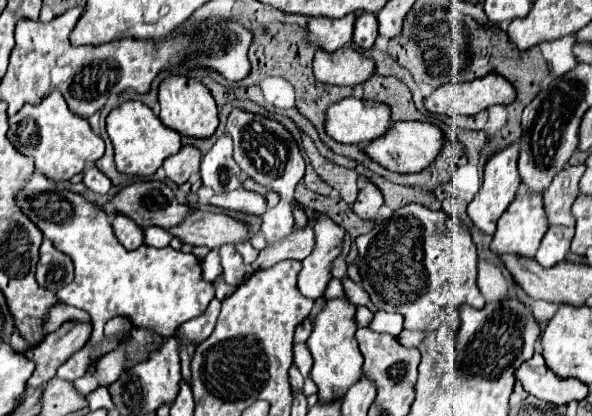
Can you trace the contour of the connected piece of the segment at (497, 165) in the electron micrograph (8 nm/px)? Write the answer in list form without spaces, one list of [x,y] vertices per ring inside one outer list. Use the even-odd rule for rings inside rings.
[[[512,143],[500,151],[496,151],[488,161],[486,161],[486,167],[484,167],[484,179],[482,179],[482,187],[480,191],[476,193],[476,197],[470,201],[468,205],[468,217],[474,221],[474,225],[486,233],[486,235],[494,235],[496,231],[496,221],[500,219],[500,215],[508,209],[508,205],[512,203],[516,191],[518,191],[518,185],[520,185],[520,175],[518,175],[518,167],[516,167],[516,161],[518,161],[518,143]]]

